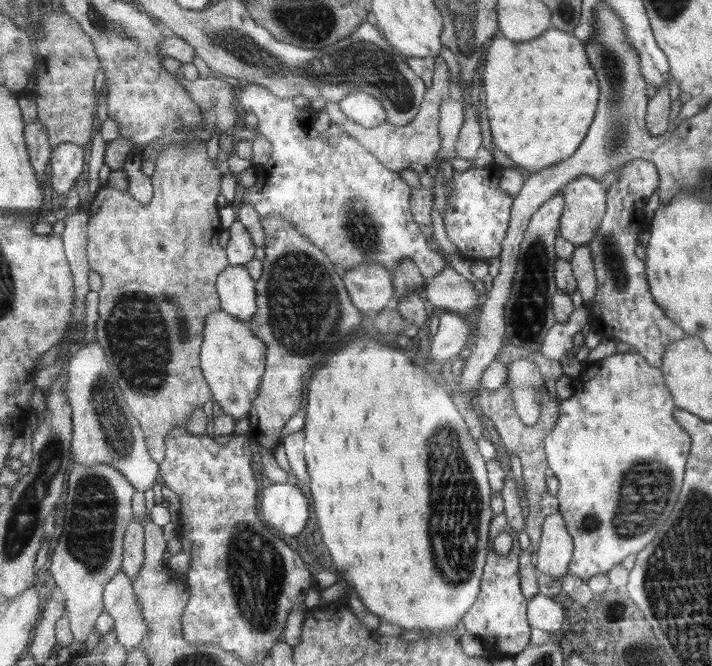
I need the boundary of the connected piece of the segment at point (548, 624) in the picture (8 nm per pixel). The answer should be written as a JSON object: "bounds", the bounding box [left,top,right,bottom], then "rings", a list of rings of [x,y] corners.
{"bounds":[528,594,564,634],"rings":[[[540,594],[528,601],[528,619],[532,628],[557,634],[563,622],[564,608],[559,602]]]}

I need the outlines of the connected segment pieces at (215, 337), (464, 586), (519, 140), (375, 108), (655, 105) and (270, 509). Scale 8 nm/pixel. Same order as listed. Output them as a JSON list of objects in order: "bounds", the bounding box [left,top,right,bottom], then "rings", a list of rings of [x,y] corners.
[{"bounds":[201,309,266,420],"rings":[[[223,309],[207,318],[201,365],[207,383],[214,391],[214,401],[221,406],[223,414],[236,420],[249,416],[250,410],[254,408],[254,400],[262,389],[266,356],[266,344],[241,319],[227,314]]]},{"bounds":[303,337,494,637],"rings":[[[369,337],[355,338],[351,340],[351,344],[347,342],[347,346],[343,346],[335,356],[331,356],[321,370],[312,373],[308,387],[307,424],[303,430],[306,434],[304,454],[311,474],[313,498],[317,502],[317,520],[321,522],[319,526],[325,538],[323,542],[327,548],[326,552],[331,552],[333,556],[333,566],[349,586],[356,590],[359,600],[363,601],[373,614],[389,624],[401,627],[402,632],[417,629],[425,634],[425,637],[451,632],[449,628],[452,629],[457,622],[463,622],[463,617],[478,600],[479,594],[482,593],[484,566],[489,554],[490,526],[494,520],[485,458],[481,456],[477,441],[472,437],[470,427],[451,394],[448,387],[428,366],[413,364],[403,352],[381,344],[379,340]]]},{"bounds":[483,28,598,172],"rings":[[[551,28],[546,30],[539,38],[534,38],[527,42],[512,41],[510,38],[500,37],[493,38],[489,43],[485,52],[485,69],[483,72],[484,92],[486,93],[486,106],[488,112],[488,120],[491,128],[491,136],[494,144],[510,157],[515,162],[518,168],[524,172],[539,172],[552,165],[559,164],[559,161],[573,156],[575,150],[581,144],[583,137],[589,132],[589,122],[594,120],[598,102],[597,100],[597,81],[595,80],[595,70],[590,66],[589,58],[587,57],[585,46],[572,33]]]},{"bounds":[338,92,387,128],"rings":[[[367,92],[348,94],[338,105],[351,122],[359,123],[365,128],[375,128],[387,121],[387,111],[383,103]]]},{"bounds":[644,85,673,137],"rings":[[[667,85],[660,86],[646,104],[644,125],[654,137],[661,136],[673,124],[669,120],[670,100],[667,91]]]},{"bounds":[260,483,311,536],"rings":[[[272,483],[263,489],[260,512],[269,525],[279,528],[289,536],[301,534],[311,516],[307,496],[297,488],[297,485],[287,483]]]}]

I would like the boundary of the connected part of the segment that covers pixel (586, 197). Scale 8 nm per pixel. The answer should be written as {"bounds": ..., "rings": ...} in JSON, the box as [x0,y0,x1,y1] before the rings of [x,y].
{"bounds":[559,175,606,247],"rings":[[[582,175],[568,182],[561,189],[561,192],[565,204],[559,221],[559,237],[568,240],[574,247],[585,245],[594,237],[594,232],[598,229],[599,223],[604,216],[603,210],[606,210],[605,190],[590,175]]]}

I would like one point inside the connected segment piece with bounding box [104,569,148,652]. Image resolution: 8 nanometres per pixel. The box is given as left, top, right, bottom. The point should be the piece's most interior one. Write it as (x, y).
(120, 600)

